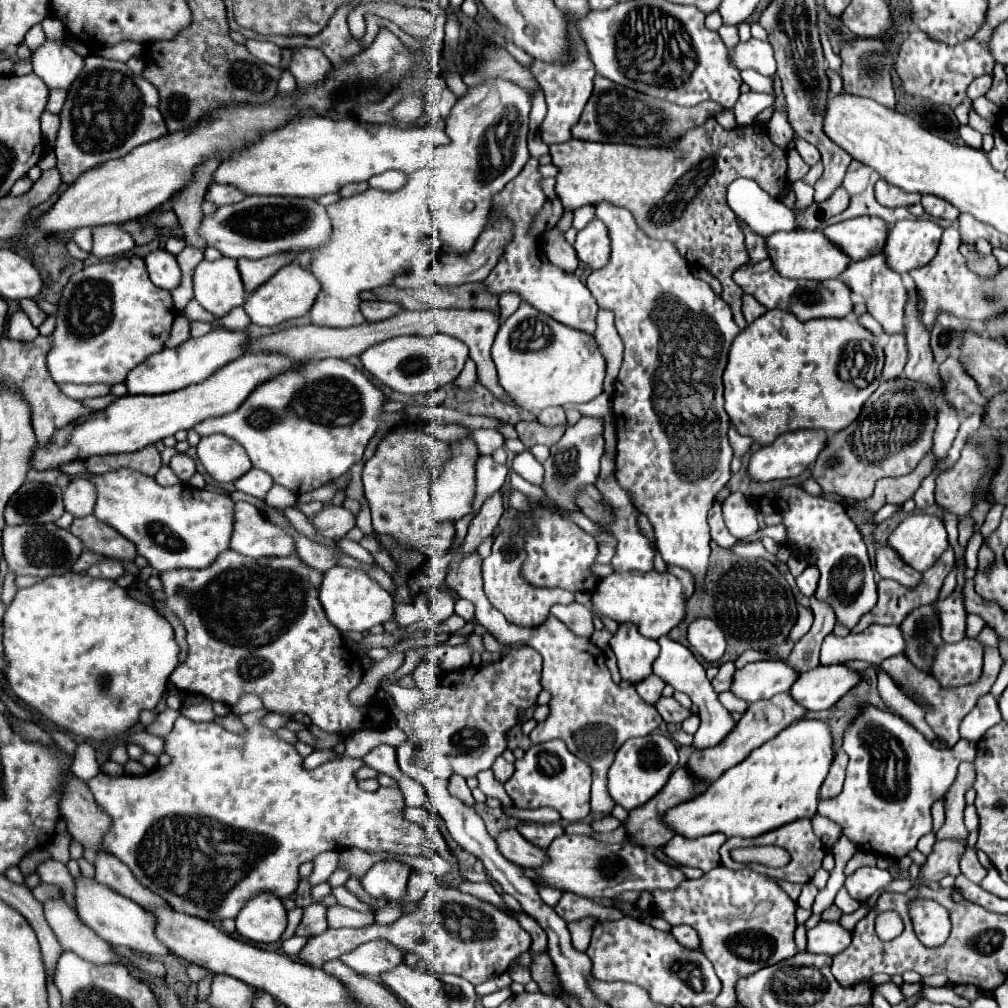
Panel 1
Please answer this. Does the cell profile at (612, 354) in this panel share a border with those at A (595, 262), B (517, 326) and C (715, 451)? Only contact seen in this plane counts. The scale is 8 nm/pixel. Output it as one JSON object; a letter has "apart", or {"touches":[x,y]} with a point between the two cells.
{"A":"apart","B":{"touches":[604,359]},"C":{"touches":[622,343]}}

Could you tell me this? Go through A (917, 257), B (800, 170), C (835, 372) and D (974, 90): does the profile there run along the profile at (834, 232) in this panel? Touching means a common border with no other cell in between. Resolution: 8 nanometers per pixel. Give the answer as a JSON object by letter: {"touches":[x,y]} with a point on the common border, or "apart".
{"A":{"touches":[886,239]},"B":"apart","C":"apart","D":"apart"}

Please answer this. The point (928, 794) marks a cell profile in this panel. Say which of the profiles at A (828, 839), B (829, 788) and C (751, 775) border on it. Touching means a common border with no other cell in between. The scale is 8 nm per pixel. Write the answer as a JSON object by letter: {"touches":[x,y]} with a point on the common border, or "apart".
{"A":{"touches":[833,820]},"B":{"touches":[844,778]},"C":{"touches":[817,806]}}

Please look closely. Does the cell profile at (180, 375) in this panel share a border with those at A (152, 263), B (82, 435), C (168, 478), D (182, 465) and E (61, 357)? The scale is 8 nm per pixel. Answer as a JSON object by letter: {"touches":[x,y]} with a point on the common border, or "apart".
{"A":"apart","B":{"touches":[187,385]},"C":"apart","D":"apart","E":{"touches":[142,361]}}

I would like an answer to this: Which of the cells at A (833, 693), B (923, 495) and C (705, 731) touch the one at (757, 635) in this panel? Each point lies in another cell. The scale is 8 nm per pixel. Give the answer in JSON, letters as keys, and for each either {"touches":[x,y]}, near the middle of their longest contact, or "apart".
{"A":"apart","B":"apart","C":{"touches":[676,641]}}

